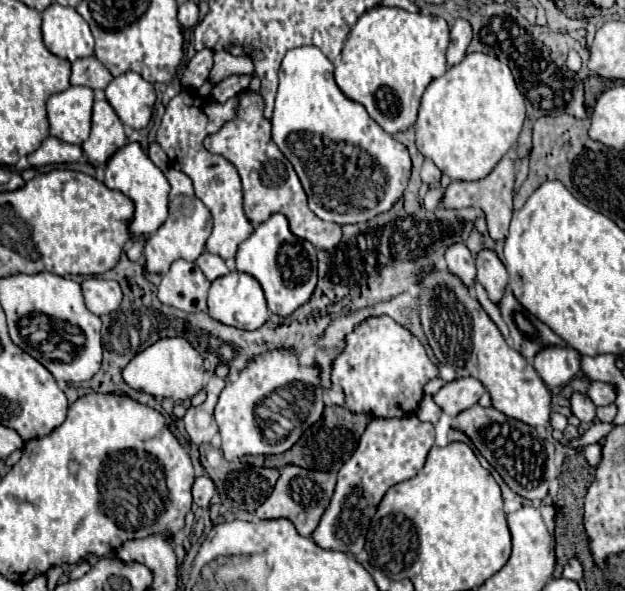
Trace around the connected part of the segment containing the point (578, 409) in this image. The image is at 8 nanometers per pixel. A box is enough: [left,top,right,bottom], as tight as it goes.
[570,393,596,423]

